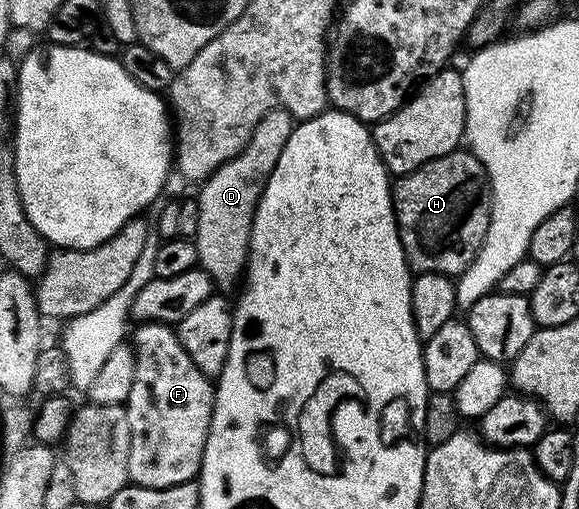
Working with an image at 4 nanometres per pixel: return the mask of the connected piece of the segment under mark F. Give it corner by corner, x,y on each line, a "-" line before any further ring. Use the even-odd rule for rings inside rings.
138,323
132,331
132,346
136,353
136,381
132,381
132,389
128,393
125,401
126,416
128,417
128,437
130,444
128,445
128,473
130,474
130,483
135,487
151,487
152,489
164,489
172,485
180,485
181,483
191,482
202,469
202,458
204,457
204,445
208,441
208,429
212,421
212,413
214,412
214,388
215,384
207,375
202,375
200,369
196,365
196,361
192,361
192,357
188,357
188,353
182,345
178,332
171,324
168,323

